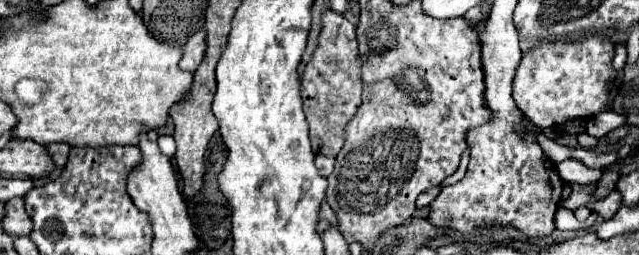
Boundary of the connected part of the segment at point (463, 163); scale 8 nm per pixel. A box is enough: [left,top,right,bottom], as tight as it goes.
[440,148,470,187]

